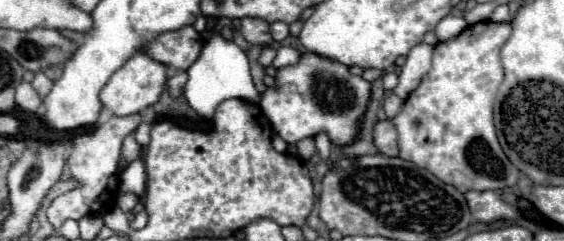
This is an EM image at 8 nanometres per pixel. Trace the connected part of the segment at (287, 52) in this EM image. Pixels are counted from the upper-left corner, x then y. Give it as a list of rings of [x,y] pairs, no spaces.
[[[281,47],[277,50],[275,60],[273,60],[273,68],[283,68],[283,66],[297,64],[299,58],[301,58],[300,51],[292,47]]]

